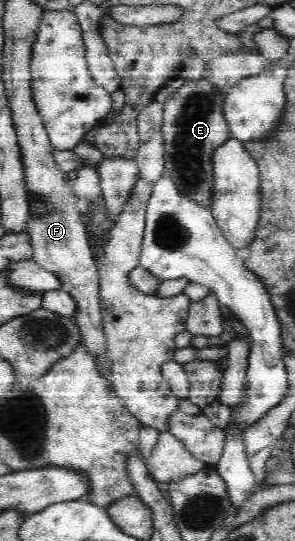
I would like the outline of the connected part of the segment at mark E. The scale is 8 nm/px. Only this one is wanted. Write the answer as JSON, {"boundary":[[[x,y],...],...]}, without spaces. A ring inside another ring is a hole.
{"boundary":[[[203,77],[197,83],[185,83],[171,95],[171,99],[167,99],[167,103],[162,104],[164,175],[170,177],[183,195],[202,205],[203,209],[208,209],[212,196],[210,159],[214,150],[231,135],[224,118],[225,100],[226,96],[219,86]]]}

